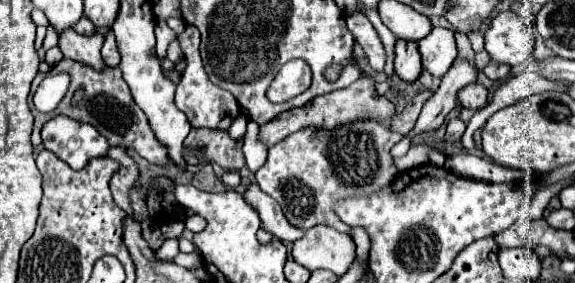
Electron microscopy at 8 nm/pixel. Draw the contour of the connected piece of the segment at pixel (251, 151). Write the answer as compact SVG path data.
M249 120L245 142L243 142L243 154L247 158L247 166L251 172L257 172L267 160L267 146L263 142L259 142L257 134L259 134L259 124Z

